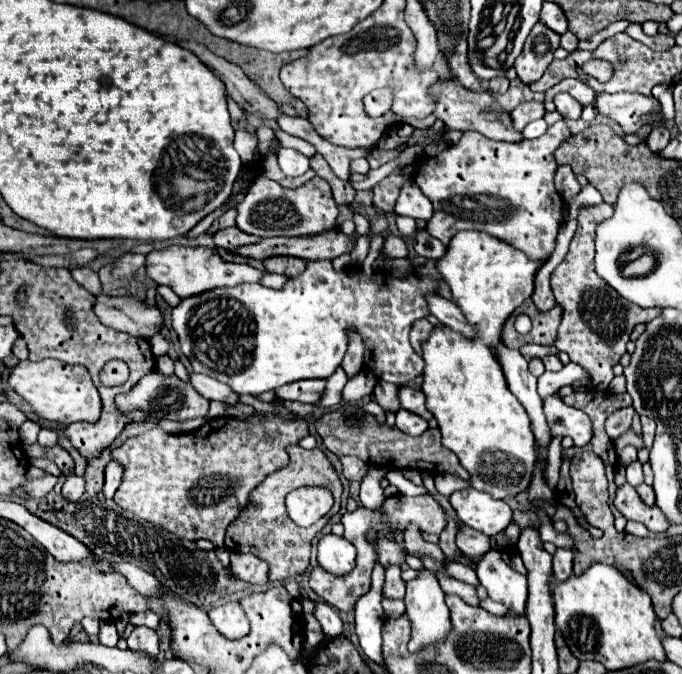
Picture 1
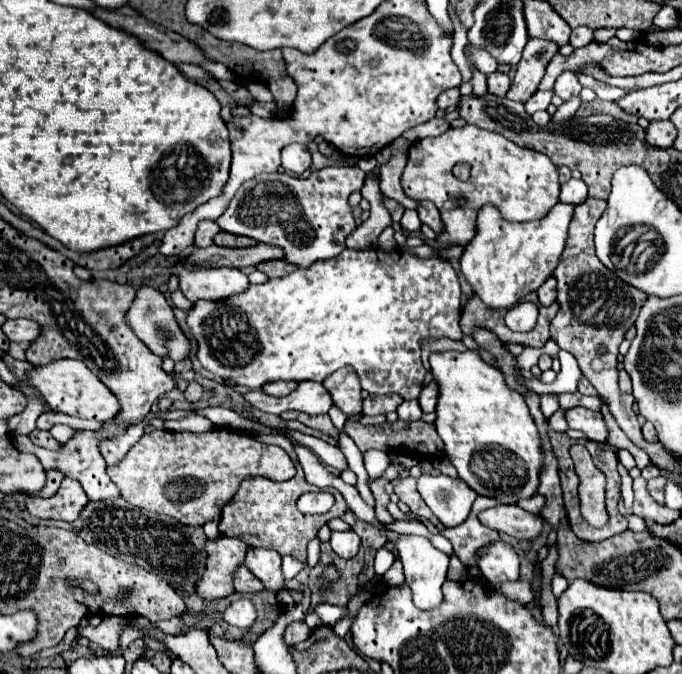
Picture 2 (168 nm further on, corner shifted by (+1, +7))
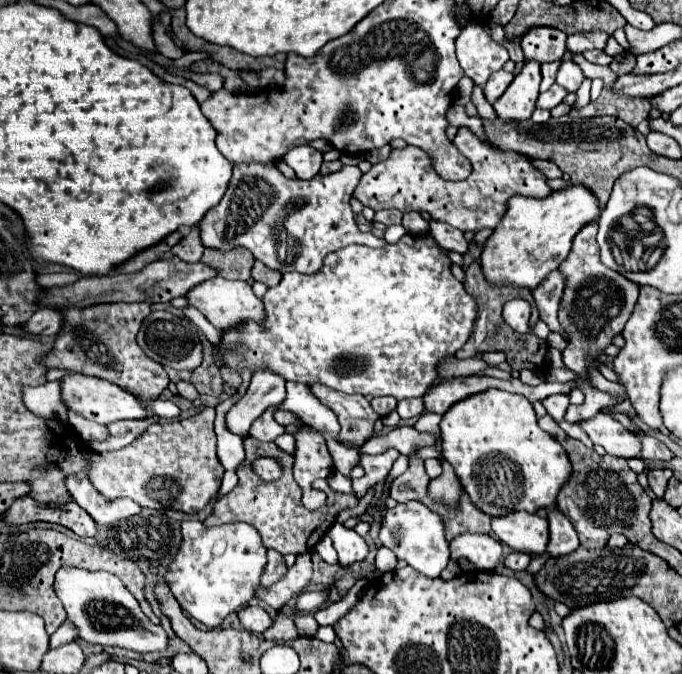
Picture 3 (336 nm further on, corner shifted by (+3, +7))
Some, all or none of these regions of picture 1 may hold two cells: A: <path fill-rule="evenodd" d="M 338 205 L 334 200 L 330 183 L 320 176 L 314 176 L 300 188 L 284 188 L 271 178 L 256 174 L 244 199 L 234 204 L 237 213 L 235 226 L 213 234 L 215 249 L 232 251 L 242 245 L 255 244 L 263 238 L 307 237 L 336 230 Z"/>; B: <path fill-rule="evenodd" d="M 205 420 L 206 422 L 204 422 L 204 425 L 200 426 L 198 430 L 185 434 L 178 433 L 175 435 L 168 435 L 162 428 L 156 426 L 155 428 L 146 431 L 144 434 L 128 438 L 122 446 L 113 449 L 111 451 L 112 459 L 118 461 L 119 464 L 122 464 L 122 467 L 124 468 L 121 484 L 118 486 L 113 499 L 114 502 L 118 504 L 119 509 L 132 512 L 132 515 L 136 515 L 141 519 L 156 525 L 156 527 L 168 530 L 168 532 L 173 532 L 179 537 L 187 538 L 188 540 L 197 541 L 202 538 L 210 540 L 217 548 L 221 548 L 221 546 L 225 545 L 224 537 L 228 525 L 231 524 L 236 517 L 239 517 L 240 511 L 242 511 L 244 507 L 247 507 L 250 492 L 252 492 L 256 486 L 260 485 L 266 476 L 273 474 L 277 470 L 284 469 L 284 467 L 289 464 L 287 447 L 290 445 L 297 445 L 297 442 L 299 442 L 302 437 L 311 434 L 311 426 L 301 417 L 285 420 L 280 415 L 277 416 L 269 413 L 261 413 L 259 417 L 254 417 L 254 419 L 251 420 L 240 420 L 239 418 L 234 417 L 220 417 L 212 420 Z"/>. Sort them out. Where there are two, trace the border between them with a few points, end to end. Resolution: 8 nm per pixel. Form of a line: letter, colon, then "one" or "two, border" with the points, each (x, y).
A: two, border (235, 226), (247, 233), (259, 238)
B: one

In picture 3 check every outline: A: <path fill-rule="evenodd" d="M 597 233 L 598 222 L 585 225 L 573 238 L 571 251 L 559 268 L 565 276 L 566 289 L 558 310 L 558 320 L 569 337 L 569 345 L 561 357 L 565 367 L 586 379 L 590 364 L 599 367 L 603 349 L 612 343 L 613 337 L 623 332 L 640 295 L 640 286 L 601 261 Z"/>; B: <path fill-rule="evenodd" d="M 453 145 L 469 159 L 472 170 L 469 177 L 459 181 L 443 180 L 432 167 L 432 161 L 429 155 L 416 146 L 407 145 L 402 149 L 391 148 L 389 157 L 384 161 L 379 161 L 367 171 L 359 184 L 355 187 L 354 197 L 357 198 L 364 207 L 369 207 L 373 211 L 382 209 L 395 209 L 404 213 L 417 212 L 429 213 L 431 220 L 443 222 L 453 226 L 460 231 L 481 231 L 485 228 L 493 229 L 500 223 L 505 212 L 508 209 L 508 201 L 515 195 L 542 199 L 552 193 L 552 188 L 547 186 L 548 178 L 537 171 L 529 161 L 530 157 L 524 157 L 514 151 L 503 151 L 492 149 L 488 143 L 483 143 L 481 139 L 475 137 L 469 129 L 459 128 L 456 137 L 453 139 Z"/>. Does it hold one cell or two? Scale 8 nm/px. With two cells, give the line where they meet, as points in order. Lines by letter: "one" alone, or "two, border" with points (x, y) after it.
A: one
B: one

